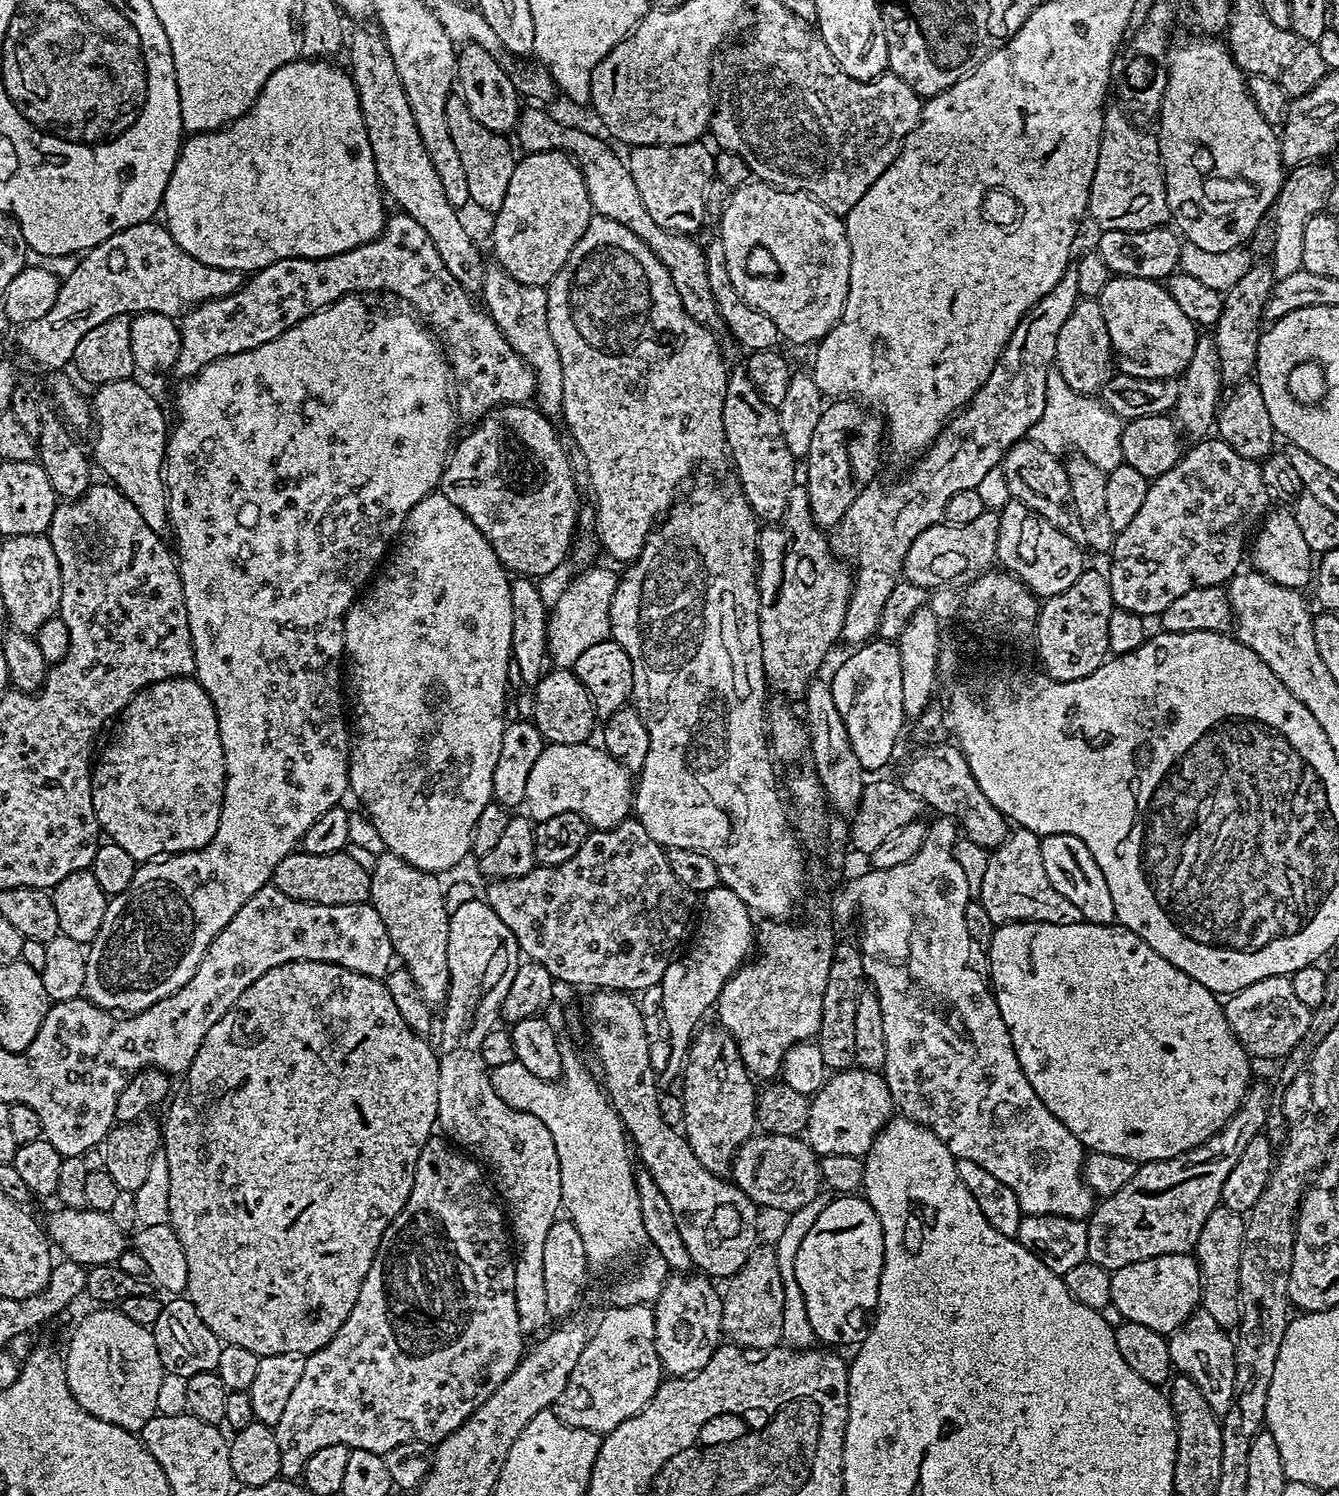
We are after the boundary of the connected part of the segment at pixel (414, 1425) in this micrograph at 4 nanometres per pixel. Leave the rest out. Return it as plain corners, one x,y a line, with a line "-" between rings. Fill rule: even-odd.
430,1138
422,1146
422,1154
414,1170
414,1186
410,1190
410,1198
406,1198
406,1206
384,1231
380,1248
376,1252
376,1257
372,1259
370,1274
366,1274
362,1282
358,1302
354,1302
354,1310
350,1310
350,1318
342,1322
338,1334
334,1334
334,1338
330,1338
326,1346
322,1346
305,1359
302,1378
298,1378
290,1399
286,1401
286,1410
282,1418
278,1418
278,1422
274,1425
278,1438
278,1454
282,1454
281,1477
299,1477
304,1471
306,1462
326,1446
380,1440
378,1448
381,1453
394,1450
394,1446
402,1446
402,1442
411,1440
420,1440
424,1444
435,1446
450,1434
454,1434
454,1430
458,1430
458,1426
462,1426
462,1422
466,1422
466,1418
470,1418
470,1414
474,1414
474,1410
482,1406
482,1402
486,1402
490,1394
494,1394
494,1390
502,1386
502,1382
506,1382
506,1378
526,1355
526,1343
524,1344
526,1333
518,1322
518,1302
514,1298
516,1262
513,1249
510,1247
510,1232
506,1227
505,1213
486,1179
485,1169
471,1155
465,1154
447,1139
436,1139

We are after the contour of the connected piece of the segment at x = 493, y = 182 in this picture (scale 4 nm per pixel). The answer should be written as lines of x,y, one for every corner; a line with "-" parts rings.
458,95
449,96
446,102
446,126
450,139
454,141
454,146
458,150
458,158
462,161
462,170
466,170
466,182
470,186
469,201
480,208
485,208
488,214
494,214
502,206
502,202
506,198
506,186
510,186
510,174
514,174
514,166
517,157
512,156
512,148
507,144
505,137
499,132
488,132
474,118
474,114
470,114
470,106
466,106
466,102

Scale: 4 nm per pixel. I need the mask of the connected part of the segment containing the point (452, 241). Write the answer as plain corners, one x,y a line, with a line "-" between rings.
368,26
357,27
360,29
347,37
346,56
348,52
348,60
352,63
352,81
358,90
366,138
370,138
370,150
381,189
391,203
393,200
397,204
395,207
399,211
414,218
414,222
418,222
418,226
430,234
434,250
438,250
446,270
458,278
460,285
467,292
479,293
485,261
480,261
480,252
467,226
460,221
461,213
453,207
450,198
446,198
446,190
442,190
434,164
422,146
422,136
418,134
418,126
414,126
414,110
410,110
406,90
402,90
402,78
398,78
398,69
394,67
394,58
390,58
390,50
383,36
379,31
372,29
371,32
364,27

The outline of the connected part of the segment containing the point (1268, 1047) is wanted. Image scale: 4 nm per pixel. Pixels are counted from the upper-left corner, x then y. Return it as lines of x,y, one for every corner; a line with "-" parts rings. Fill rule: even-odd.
1287,976
1262,978
1262,982
1254,982
1254,986
1231,993
1223,1005
1230,1026
1252,1058
1261,1056
1264,1060
1272,1060
1275,1056
1287,1057
1307,1034
1312,1021
1312,1009
1298,1002
1292,981

